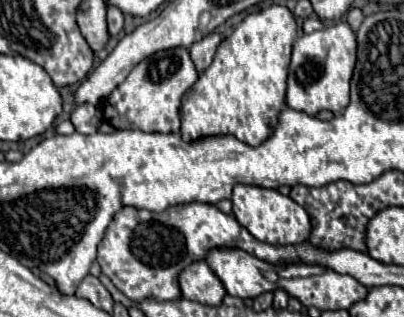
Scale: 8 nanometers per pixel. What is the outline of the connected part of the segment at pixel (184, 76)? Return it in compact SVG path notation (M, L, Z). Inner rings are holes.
M185 47L153 53L151 57L137 63L127 79L107 97L103 105L103 119L115 129L173 133L173 129L179 129L179 101L197 79L199 73L193 61L189 61L189 51Z

